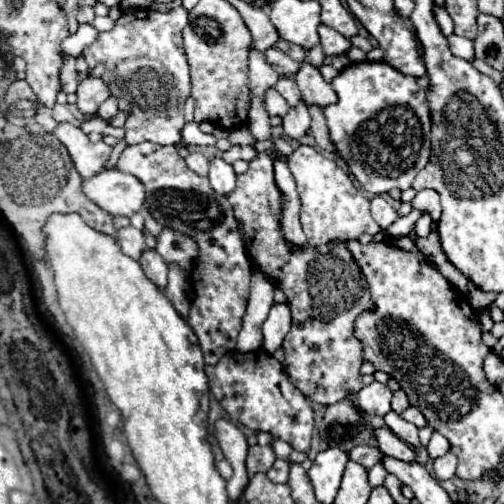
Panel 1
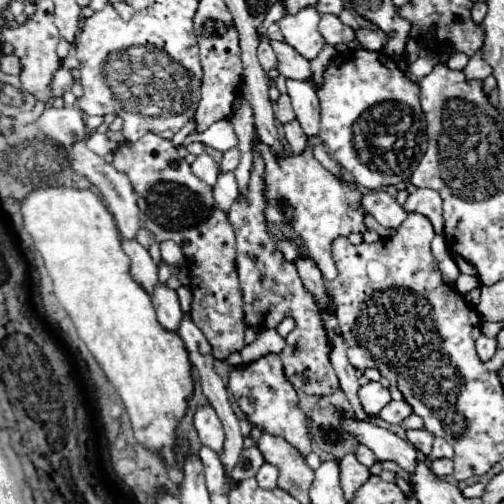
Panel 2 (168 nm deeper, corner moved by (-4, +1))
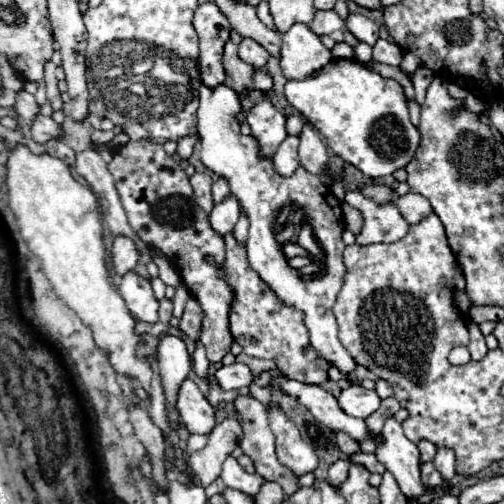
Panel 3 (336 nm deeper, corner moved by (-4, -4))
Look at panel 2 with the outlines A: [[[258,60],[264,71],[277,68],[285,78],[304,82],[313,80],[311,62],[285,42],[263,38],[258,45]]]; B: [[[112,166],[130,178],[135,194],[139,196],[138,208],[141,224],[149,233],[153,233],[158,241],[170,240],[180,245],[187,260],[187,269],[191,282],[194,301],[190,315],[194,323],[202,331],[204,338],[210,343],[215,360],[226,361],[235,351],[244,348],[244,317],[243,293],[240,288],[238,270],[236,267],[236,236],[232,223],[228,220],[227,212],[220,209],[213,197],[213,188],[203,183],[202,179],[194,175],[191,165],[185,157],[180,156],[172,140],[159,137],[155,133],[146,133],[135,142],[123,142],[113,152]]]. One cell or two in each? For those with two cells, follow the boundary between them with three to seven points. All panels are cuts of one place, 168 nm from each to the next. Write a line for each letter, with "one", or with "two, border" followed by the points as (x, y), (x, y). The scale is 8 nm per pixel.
A: two, border (270, 40), (269, 44), (277, 57), (277, 68)
B: one

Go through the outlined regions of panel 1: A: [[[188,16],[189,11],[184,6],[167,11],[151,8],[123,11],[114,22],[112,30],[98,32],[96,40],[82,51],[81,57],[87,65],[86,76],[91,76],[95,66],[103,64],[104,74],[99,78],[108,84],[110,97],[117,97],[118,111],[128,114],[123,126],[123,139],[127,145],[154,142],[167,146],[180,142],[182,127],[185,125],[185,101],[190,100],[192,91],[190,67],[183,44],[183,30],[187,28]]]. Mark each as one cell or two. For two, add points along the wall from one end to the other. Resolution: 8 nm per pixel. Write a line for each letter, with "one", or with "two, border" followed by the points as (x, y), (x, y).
A: one

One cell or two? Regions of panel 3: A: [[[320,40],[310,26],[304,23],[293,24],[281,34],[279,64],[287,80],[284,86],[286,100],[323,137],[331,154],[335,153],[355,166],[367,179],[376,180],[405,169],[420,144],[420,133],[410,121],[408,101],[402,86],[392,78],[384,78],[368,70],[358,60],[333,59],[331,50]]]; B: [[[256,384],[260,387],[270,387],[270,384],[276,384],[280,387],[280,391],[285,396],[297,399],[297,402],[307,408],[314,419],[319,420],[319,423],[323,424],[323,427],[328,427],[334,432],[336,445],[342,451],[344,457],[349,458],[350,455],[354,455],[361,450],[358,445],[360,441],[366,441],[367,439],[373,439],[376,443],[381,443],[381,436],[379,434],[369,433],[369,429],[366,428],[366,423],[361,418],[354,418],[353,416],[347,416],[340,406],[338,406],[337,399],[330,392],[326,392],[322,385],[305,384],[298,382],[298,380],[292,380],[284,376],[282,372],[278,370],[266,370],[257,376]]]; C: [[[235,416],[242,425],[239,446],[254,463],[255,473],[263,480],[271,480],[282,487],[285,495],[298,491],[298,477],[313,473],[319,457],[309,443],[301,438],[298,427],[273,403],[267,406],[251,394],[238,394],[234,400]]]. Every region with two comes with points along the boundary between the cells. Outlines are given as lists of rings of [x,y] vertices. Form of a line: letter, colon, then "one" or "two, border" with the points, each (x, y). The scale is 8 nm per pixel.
A: two, border (332, 59), (314, 75), (303, 79), (287, 81)
B: two, border (334, 432), (341, 430), (358, 443)
C: two, border (268, 406), (268, 423), (274, 437), (276, 457), (297, 477)

